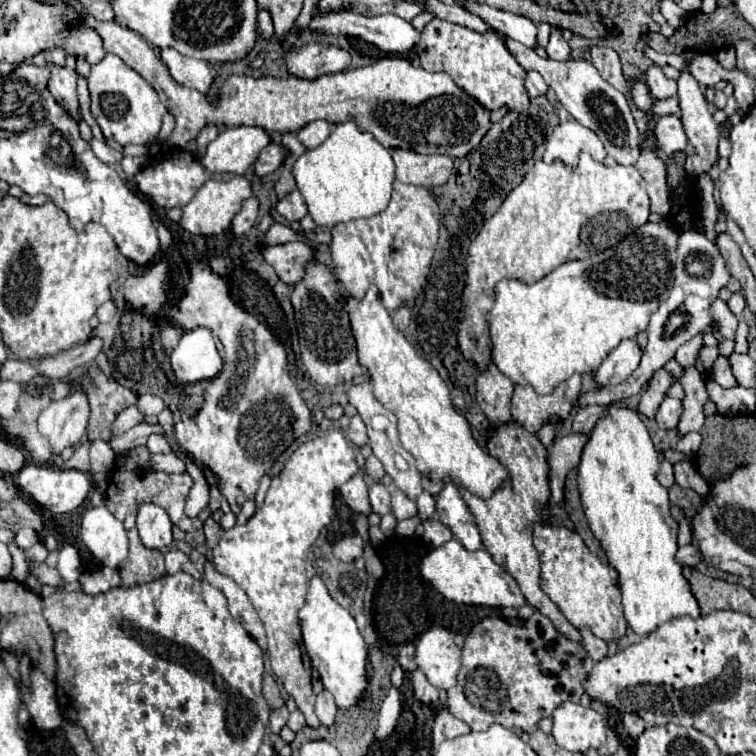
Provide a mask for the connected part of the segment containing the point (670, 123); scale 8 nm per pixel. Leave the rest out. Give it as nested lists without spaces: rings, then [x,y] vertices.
[[[666,115],[656,119],[654,131],[660,143],[660,151],[666,155],[672,155],[676,151],[684,151],[688,147],[688,137],[684,133],[682,121],[676,115]]]

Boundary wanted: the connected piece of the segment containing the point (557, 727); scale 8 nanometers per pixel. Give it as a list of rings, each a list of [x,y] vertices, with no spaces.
[[[566,701],[554,711],[552,735],[560,747],[586,753],[590,747],[598,749],[606,743],[606,727],[598,711]]]

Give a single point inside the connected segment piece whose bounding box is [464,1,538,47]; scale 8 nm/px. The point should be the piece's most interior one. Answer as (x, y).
(512, 25)

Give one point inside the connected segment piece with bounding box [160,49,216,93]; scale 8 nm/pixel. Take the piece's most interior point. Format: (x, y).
(199, 74)

